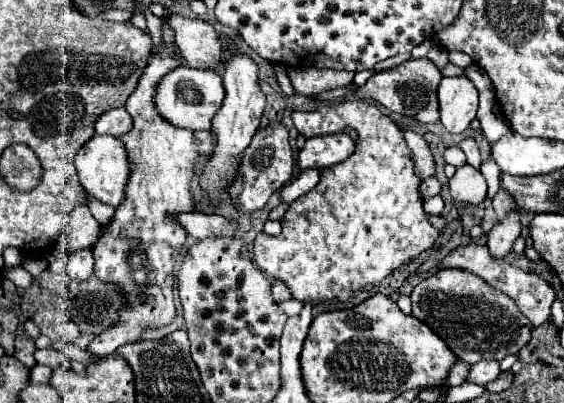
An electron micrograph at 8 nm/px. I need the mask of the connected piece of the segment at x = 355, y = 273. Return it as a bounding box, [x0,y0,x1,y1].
[253,101,439,301]

